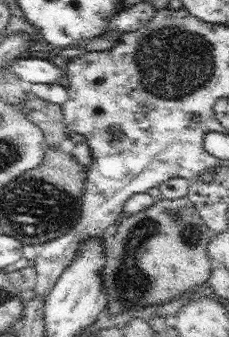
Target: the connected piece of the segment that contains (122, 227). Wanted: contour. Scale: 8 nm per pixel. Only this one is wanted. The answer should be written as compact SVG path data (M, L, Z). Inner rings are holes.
M186 196L174 201L160 199L141 213L122 217L105 235L107 264L103 279L111 299L110 314L121 315L139 307L165 305L177 297L198 295L194 291L210 281L211 238L210 228Z

